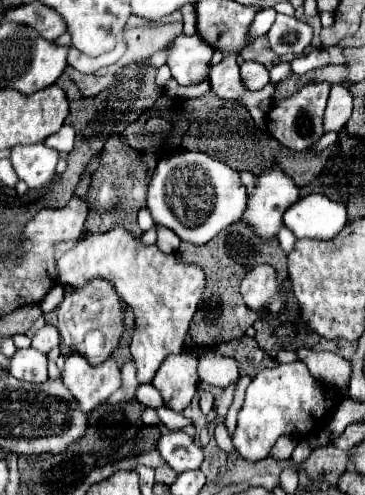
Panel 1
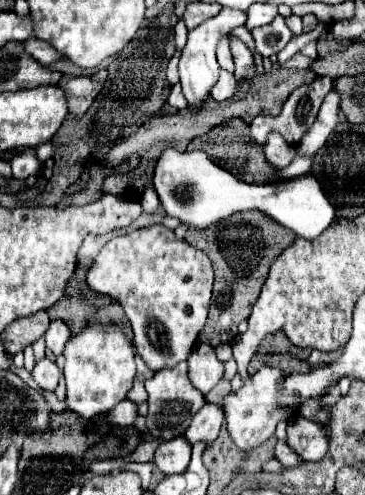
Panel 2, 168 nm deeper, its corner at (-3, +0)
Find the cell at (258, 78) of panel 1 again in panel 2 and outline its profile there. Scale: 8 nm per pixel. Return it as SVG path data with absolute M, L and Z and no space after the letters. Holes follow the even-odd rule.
M229 38L229 46L231 46L231 54L233 54L233 62L235 62L235 76L241 80L253 78L257 74L255 64L253 64L253 56L249 52L249 48L239 40L239 38Z

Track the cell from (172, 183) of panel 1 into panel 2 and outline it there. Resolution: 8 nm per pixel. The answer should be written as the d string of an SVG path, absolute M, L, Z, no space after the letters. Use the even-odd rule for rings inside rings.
M165 148L155 166L153 186L159 194L159 200L165 212L173 218L179 218L189 228L209 228L211 224L247 210L261 210L273 220L293 230L297 236L313 240L321 236L329 224L335 220L335 208L325 198L321 184L313 174L295 176L283 182L265 184L247 184L235 174L227 172L213 164L205 152L177 152L175 148Z

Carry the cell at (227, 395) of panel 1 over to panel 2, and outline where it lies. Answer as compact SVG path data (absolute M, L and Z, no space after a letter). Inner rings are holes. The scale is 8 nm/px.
M205 404L191 420L189 428L185 430L187 442L193 446L195 442L203 442L207 448L213 446L213 442L219 436L219 428L223 424L225 416L221 412L221 406L217 404Z

